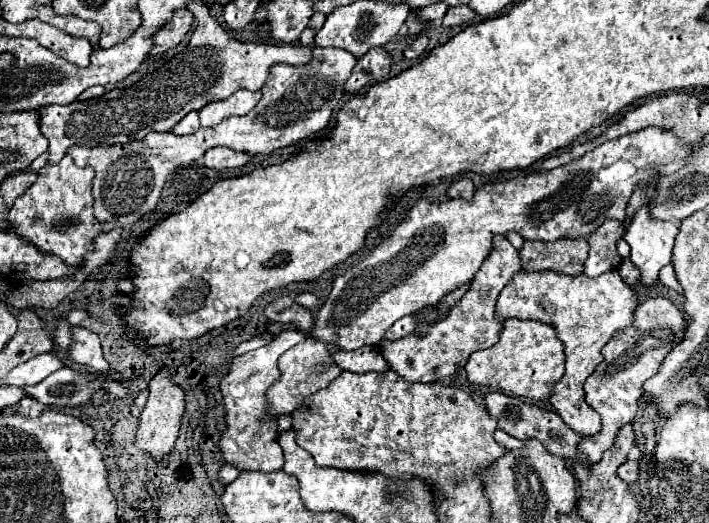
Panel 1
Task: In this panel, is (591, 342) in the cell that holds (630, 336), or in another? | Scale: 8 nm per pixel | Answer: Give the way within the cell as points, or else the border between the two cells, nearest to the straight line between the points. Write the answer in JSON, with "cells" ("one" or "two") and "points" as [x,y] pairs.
{"cells":"two","points":[[585,397],[583,385],[587,377],[593,373],[597,365],[604,361],[601,349],[617,331],[631,325],[635,309],[639,304]]}

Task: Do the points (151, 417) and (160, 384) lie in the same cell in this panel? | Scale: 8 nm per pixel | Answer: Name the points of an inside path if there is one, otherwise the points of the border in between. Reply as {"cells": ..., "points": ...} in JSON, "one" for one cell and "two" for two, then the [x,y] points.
{"cells":"one","points":[[154,401]]}

